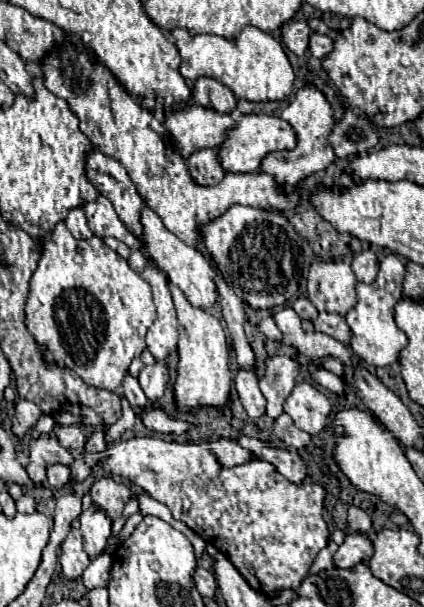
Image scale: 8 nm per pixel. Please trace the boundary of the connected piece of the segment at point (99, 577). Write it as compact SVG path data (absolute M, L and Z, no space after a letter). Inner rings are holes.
M100 554L90 562L90 566L82 574L82 582L88 590L96 586L106 586L110 580L110 568L112 568L112 556L110 554Z

